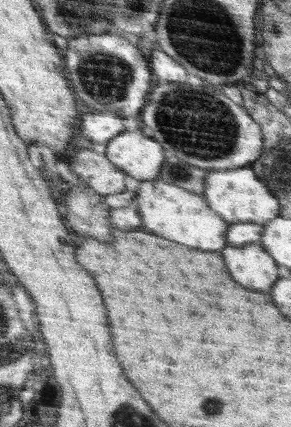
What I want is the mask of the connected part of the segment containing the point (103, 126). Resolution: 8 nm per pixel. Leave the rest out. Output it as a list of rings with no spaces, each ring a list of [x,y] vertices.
[[[115,112],[85,114],[85,122],[81,122],[81,136],[102,148],[126,130],[123,121],[124,118]]]

